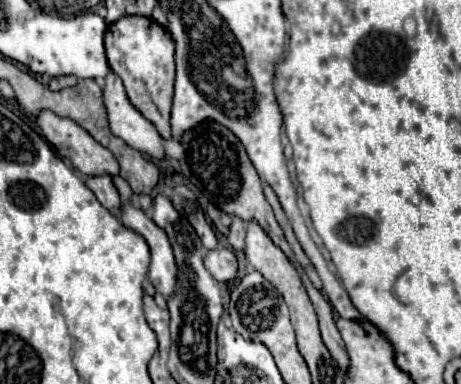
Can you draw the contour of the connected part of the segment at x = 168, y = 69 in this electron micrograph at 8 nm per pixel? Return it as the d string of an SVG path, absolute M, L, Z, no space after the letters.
M125 16L109 24L105 32L105 52L111 70L123 80L131 104L155 124L163 138L171 136L169 114L175 80L175 42L157 22L143 16Z

